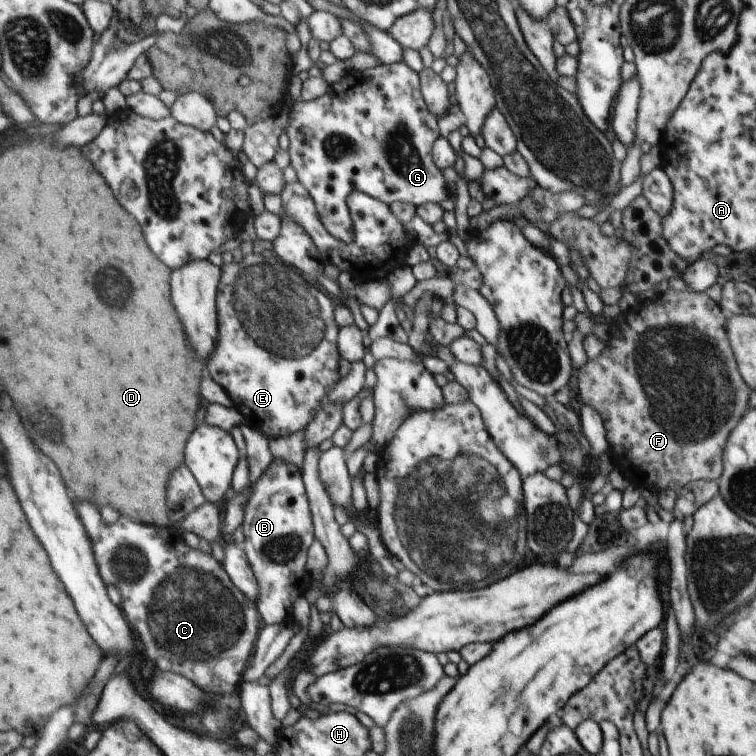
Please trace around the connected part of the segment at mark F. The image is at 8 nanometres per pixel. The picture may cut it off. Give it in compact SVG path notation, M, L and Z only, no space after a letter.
M668 288L663 293L658 293L658 296L651 304L643 304L638 300L638 303L633 308L626 311L627 322L630 325L630 330L626 331L626 341L618 344L617 348L613 348L608 344L607 348L604 349L596 358L588 361L583 367L578 369L578 380L579 380L579 394L586 405L592 405L602 416L604 426L606 427L606 438L609 442L609 446L612 446L618 456L622 458L630 458L630 462L648 462L652 466L662 464L664 462L664 470L662 466L656 466L664 476L666 480L660 480L662 486L668 486L668 488L674 488L674 486L686 486L688 483L697 480L718 480L723 473L723 450L725 449L728 437L730 433L738 426L741 418L746 414L749 404L750 392L753 390L746 384L746 381L740 374L737 360L735 359L729 336L726 332L726 321L724 312L720 308L719 304L716 303L712 298L708 297L706 293L697 293L694 291L675 291L674 289Z

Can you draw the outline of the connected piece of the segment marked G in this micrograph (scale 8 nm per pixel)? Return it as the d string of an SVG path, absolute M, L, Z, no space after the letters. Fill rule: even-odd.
M405 62L383 63L366 70L345 69L341 80L329 85L329 89L316 100L295 101L288 111L288 118L291 165L297 172L299 182L314 199L323 227L339 241L351 243L355 240L353 220L347 206L347 197L354 191L362 191L387 205L401 202L416 208L451 198L446 179L435 165L431 153L440 136L438 118L428 110L421 93L419 74ZM310 128L314 130L312 138L308 136Z

